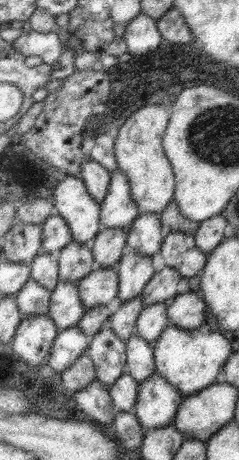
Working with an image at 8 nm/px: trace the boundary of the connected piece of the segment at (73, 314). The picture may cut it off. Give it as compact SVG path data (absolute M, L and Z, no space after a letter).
M59 279L51 291L50 300L48 314L53 318L60 331L70 328L72 325L78 325L86 307L81 301L77 283Z

